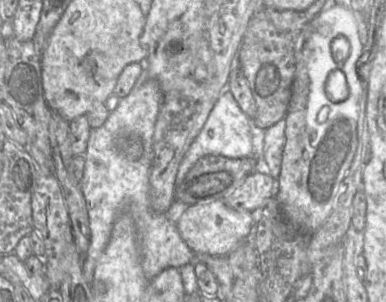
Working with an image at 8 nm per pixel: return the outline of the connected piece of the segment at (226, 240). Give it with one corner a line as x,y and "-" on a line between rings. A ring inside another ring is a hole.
223,200
189,205
176,224
182,239
195,255
227,255
248,237
253,226
254,215
251,212
234,210

